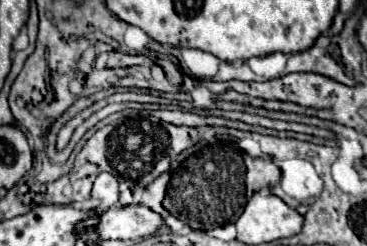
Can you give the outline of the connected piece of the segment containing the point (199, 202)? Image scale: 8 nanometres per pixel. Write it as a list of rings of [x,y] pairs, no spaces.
[[[199,141],[179,153],[175,163],[177,169],[171,169],[171,181],[167,185],[163,207],[193,229],[209,229],[215,223],[227,223],[231,215],[235,221],[251,193],[267,189],[281,178],[280,169],[273,161],[243,153],[235,141]]]

